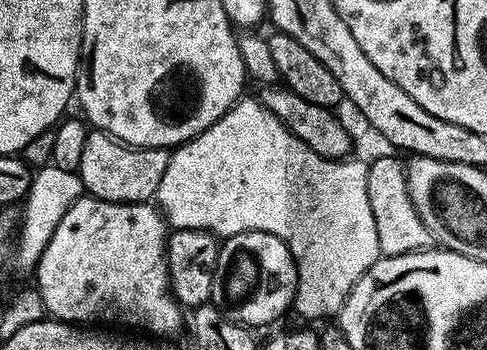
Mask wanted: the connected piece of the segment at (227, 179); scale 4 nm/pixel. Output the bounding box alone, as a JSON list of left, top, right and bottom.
[154,97,380,319]

